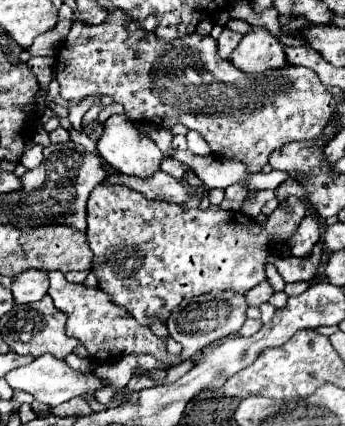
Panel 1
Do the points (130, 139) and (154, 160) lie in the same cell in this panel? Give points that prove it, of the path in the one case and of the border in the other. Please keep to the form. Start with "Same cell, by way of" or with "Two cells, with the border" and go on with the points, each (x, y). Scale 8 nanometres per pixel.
Same cell, by way of (150, 154)

